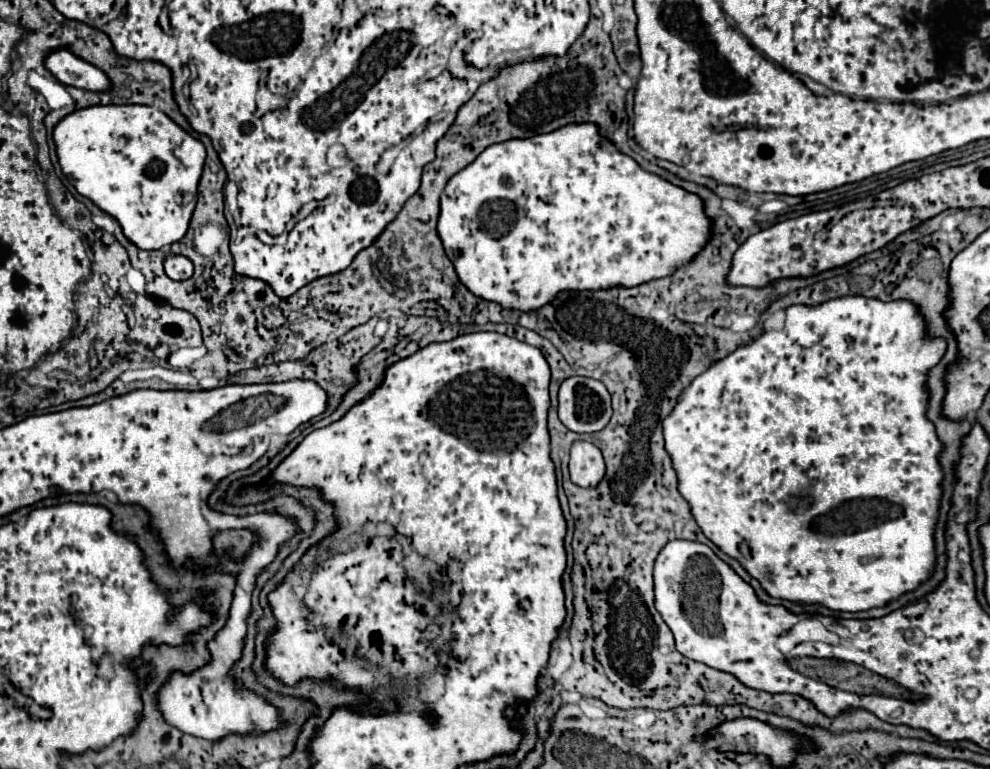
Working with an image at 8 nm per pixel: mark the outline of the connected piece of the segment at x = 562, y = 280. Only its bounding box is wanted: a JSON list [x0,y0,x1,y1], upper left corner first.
[437,123,713,313]

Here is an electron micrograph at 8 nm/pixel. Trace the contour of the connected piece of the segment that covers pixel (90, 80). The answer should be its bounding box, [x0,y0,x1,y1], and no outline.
[45,49,109,91]

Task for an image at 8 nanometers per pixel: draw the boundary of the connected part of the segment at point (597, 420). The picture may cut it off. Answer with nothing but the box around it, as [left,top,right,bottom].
[559,377,613,433]

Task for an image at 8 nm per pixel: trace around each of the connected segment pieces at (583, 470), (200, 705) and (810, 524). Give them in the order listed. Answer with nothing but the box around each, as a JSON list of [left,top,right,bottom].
[[569,441,605,487],[157,597,281,741],[663,295,945,613]]

